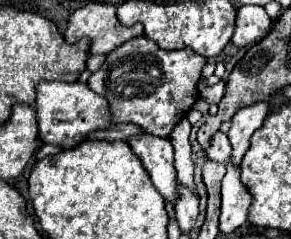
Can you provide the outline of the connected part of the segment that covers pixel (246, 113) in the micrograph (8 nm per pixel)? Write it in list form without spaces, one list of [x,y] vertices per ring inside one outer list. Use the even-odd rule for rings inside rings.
[[[257,102],[253,106],[247,106],[247,108],[241,108],[233,120],[231,120],[231,128],[227,132],[227,138],[231,142],[231,158],[229,162],[233,166],[239,166],[241,164],[241,158],[243,154],[247,152],[249,148],[249,138],[251,134],[263,126],[263,120],[265,116],[269,114],[269,104],[267,102]]]

